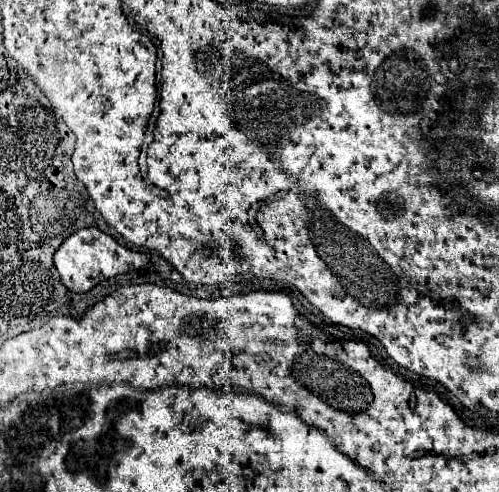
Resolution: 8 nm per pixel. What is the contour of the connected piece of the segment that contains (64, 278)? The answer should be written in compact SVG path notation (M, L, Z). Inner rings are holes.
M81 228L79 232L71 234L55 252L53 256L55 268L61 276L61 282L71 290L71 292L89 292L95 288L99 282L113 278L117 274L125 274L137 268L143 268L149 262L147 254L129 250L121 244L117 244L109 234L97 230L97 228Z

